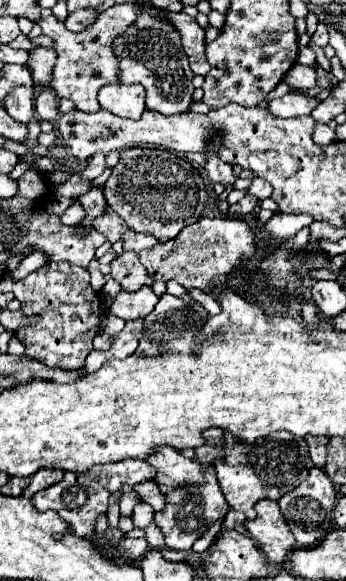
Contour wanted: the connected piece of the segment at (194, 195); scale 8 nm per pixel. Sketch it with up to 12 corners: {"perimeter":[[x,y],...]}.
{"perimeter":[[131,148],[105,200],[131,230],[167,242],[201,216],[199,170]]}

